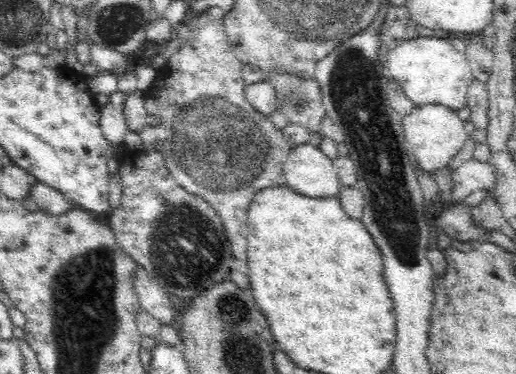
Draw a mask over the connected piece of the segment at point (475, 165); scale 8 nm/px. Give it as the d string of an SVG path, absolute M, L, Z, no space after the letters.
M474 157L466 160L451 175L453 189L448 197L455 203L476 191L492 192L497 185L496 173L497 168L491 160L482 162Z

